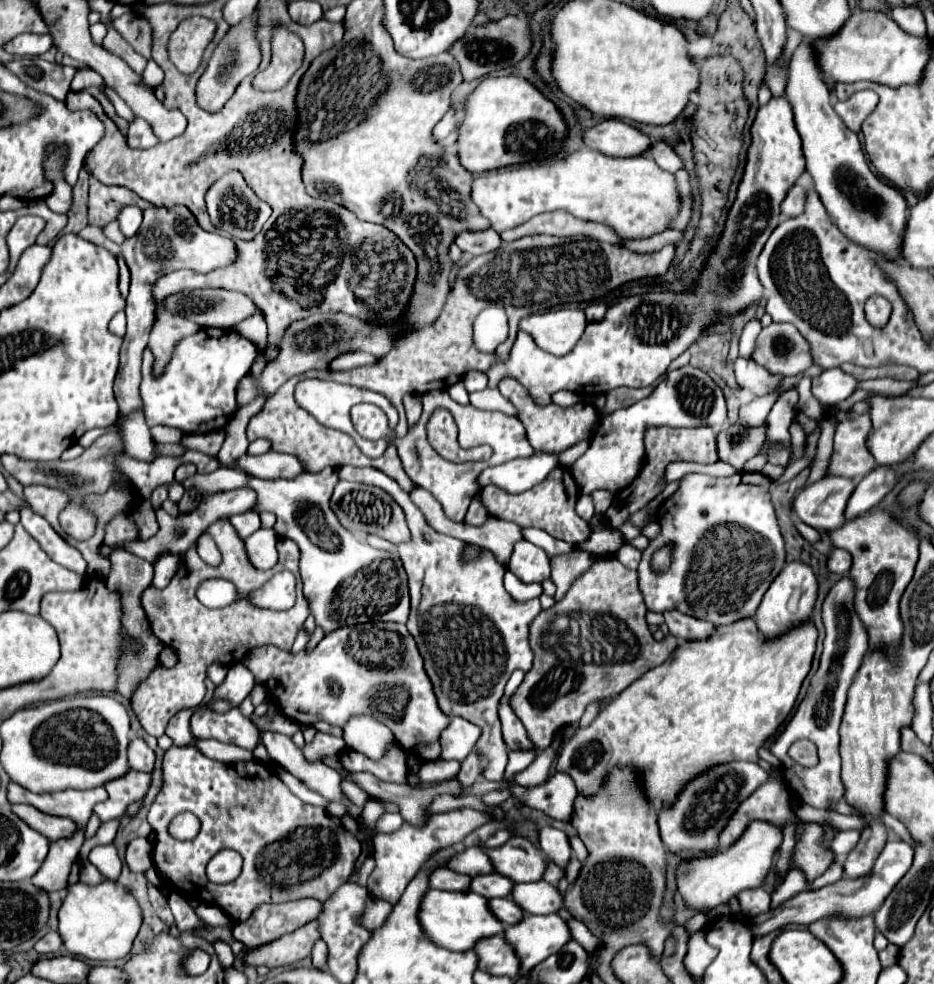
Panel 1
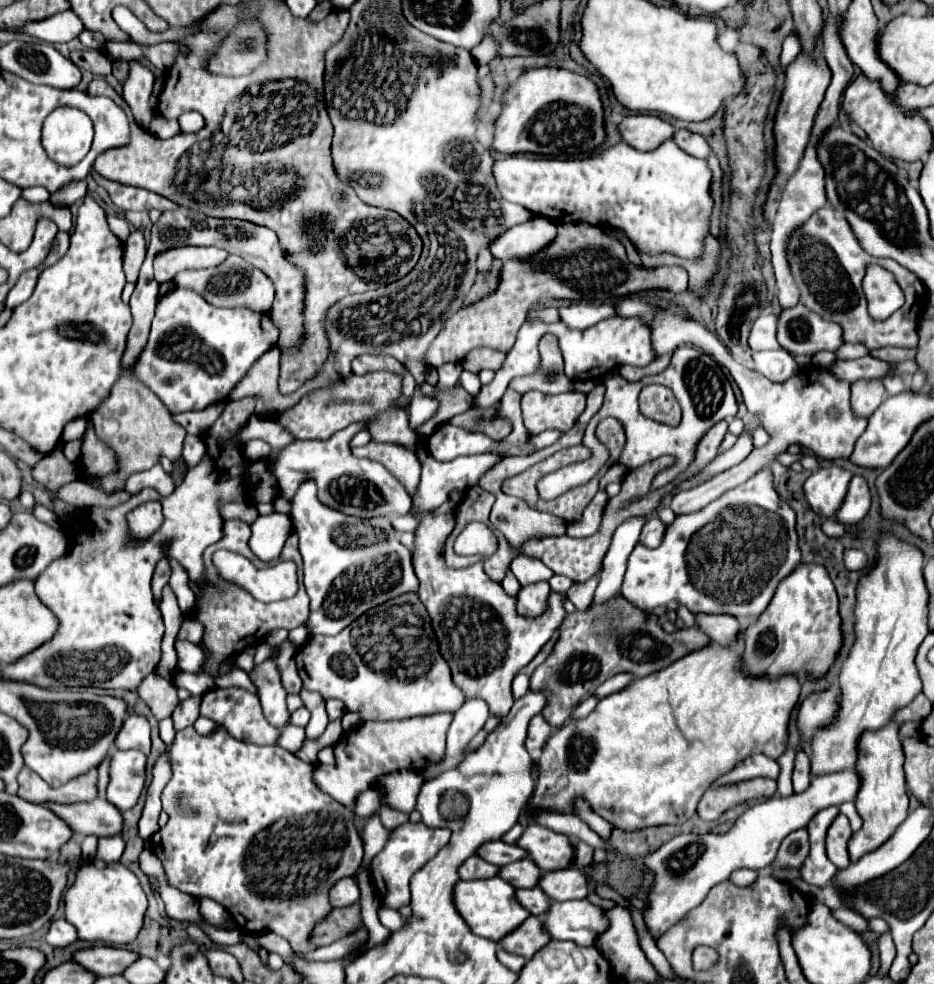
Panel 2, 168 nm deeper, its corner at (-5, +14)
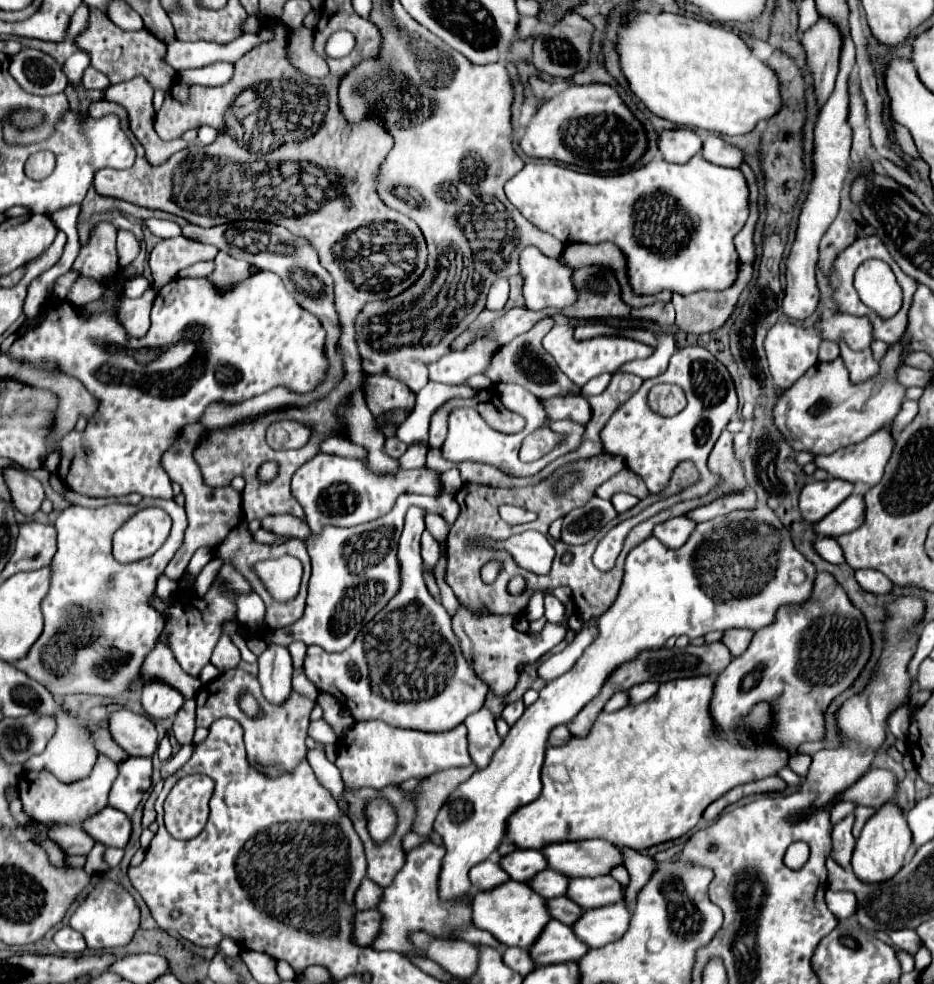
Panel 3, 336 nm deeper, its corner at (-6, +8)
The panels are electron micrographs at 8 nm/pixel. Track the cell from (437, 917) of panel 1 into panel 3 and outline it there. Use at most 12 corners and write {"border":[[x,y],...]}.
{"border":[[527,883],[473,895],[473,925],[531,947],[549,921]]}

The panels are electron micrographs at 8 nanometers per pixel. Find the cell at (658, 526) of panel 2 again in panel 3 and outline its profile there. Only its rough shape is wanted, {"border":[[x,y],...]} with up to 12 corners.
{"border":[[675,517],[655,525],[653,537],[667,547],[689,539],[693,521]]}

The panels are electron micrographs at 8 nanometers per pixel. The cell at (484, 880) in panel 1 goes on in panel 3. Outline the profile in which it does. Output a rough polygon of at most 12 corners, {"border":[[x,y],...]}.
{"border":[[553,869],[527,881],[545,899],[565,895],[569,879]]}

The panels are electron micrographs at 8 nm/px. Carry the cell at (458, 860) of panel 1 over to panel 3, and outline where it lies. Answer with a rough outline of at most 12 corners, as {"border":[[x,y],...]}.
{"border":[[517,849],[499,865],[525,883],[547,867],[537,849]]}

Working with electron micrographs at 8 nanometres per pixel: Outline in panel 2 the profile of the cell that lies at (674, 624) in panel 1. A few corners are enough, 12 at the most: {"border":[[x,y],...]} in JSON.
{"border":[[696,615],[722,647],[736,643],[742,623],[730,615]]}

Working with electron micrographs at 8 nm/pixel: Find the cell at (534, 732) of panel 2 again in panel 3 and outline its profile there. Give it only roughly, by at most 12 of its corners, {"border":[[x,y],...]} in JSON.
{"border":[[567,727],[551,729],[547,745],[563,745],[571,733]]}

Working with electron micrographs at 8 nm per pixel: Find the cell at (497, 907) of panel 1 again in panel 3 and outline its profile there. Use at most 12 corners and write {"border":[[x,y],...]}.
{"border":[[565,897],[547,899],[549,915],[561,923],[575,923],[581,907]]}

